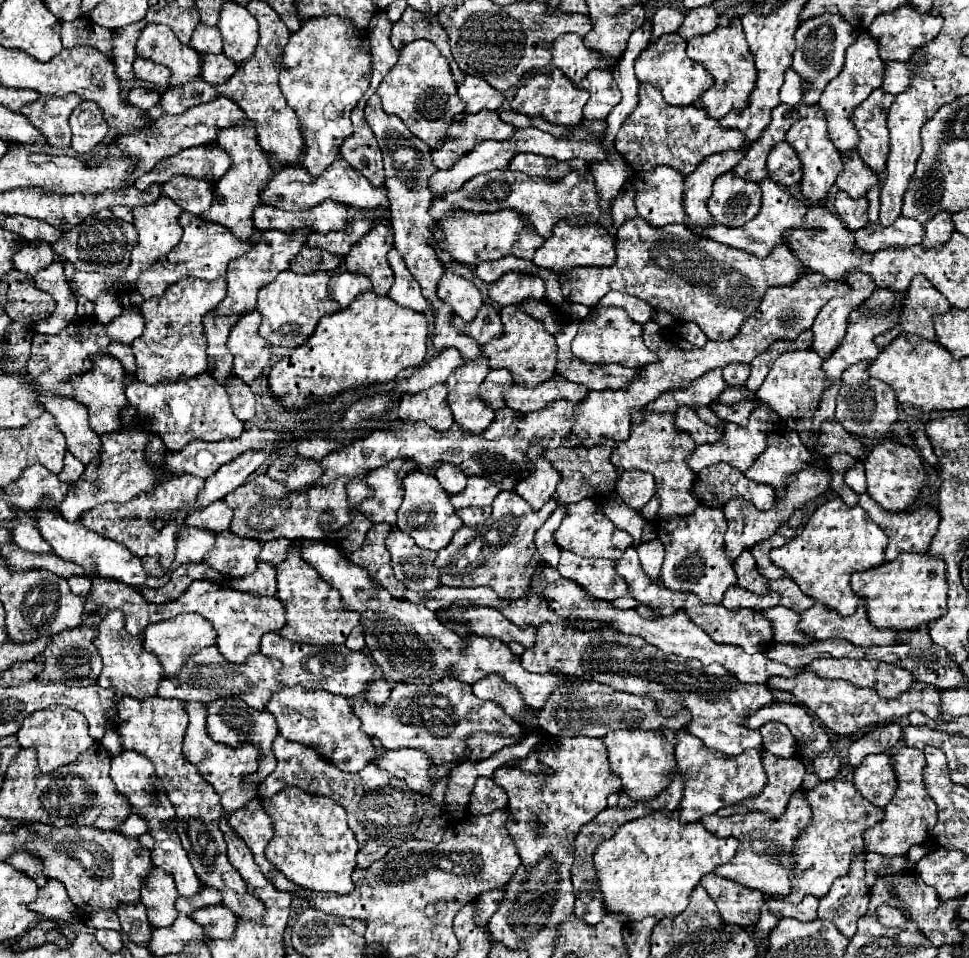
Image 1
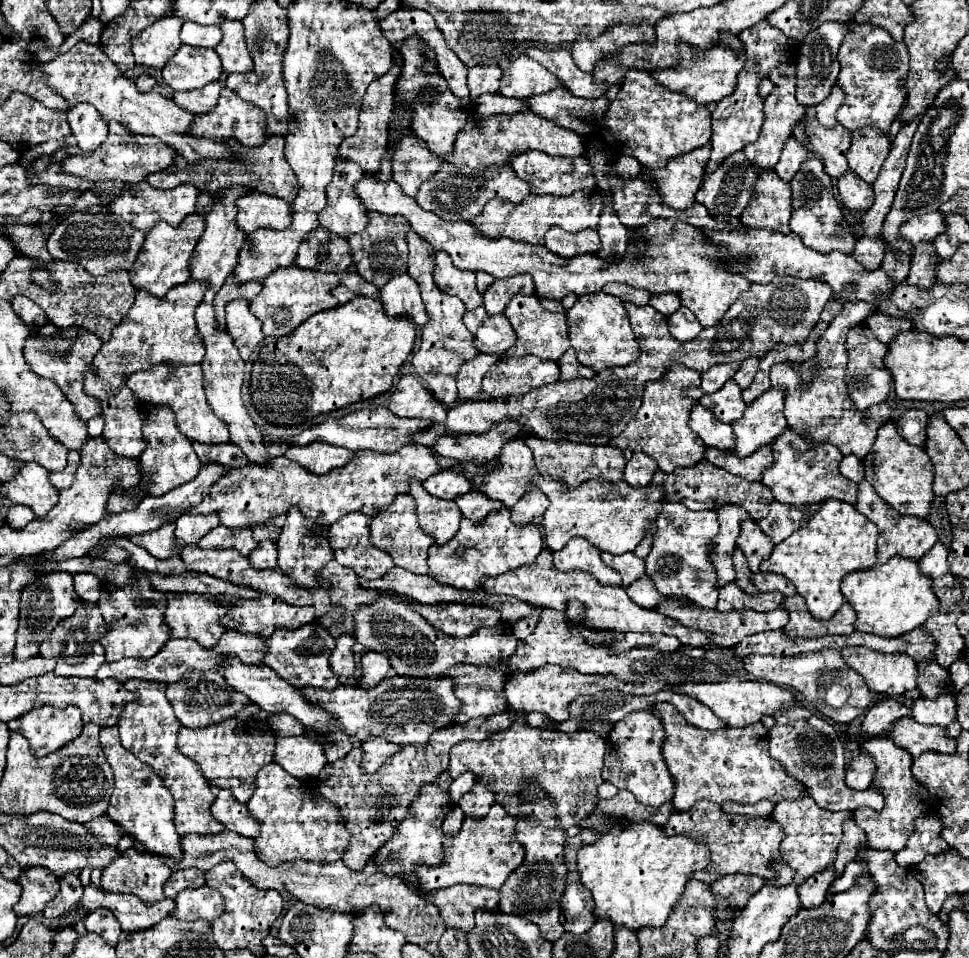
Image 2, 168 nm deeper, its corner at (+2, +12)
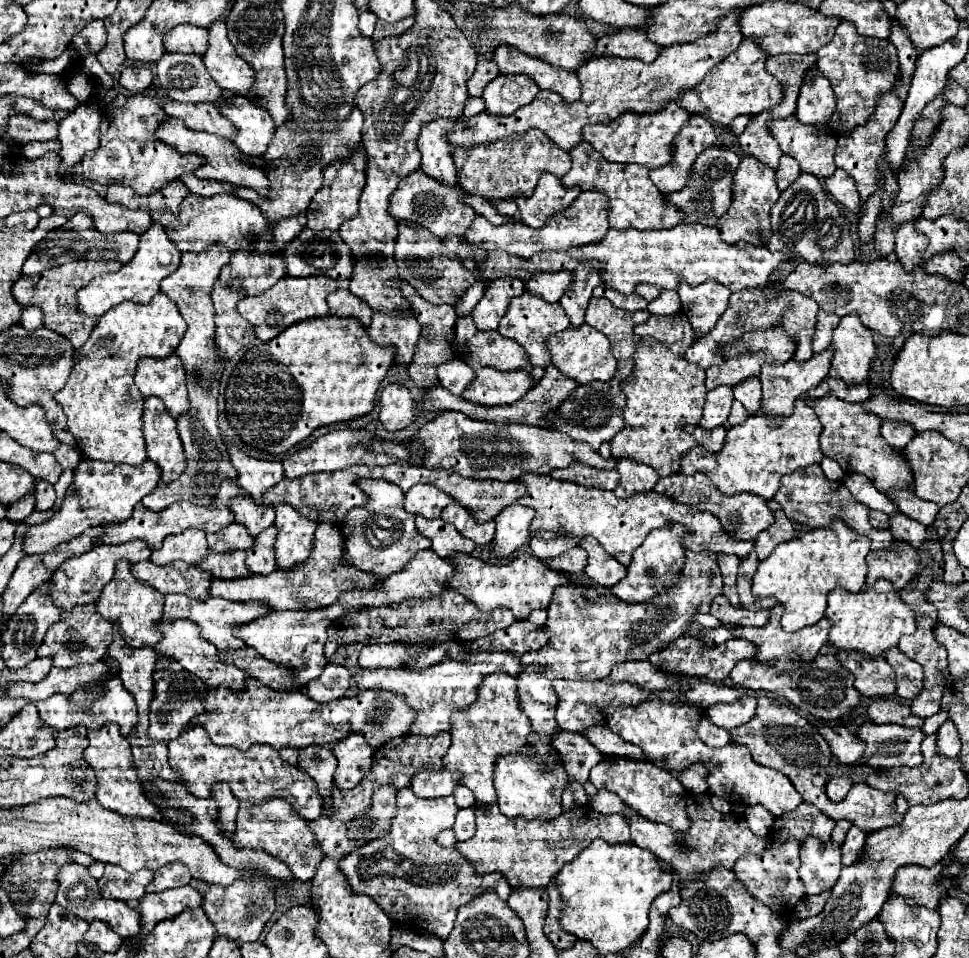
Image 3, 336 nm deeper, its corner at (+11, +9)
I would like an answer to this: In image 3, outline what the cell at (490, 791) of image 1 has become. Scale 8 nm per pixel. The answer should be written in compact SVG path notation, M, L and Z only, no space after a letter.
M474 805L458 809L456 823L454 823L452 829L454 829L458 841L466 841L466 839L470 839L474 835L474 831L476 831L476 825L474 825Z

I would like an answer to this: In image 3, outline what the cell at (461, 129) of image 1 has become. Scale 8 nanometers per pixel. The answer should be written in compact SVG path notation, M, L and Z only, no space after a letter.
M528 129L526 133L512 135L510 139L498 139L484 145L474 147L456 147L452 151L452 159L458 169L458 183L472 195L480 195L484 199L504 199L516 197L518 193L530 195L536 187L538 177L548 171L556 177L564 177L568 167L572 167L570 153L556 147L540 129Z

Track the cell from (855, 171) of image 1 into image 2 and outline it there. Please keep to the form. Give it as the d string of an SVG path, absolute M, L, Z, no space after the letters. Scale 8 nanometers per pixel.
M801 118L805 124L805 132L809 136L809 152L817 154L825 166L825 172L831 178L839 178L849 166L847 166L847 150L851 142L851 132L843 126L837 128L821 128L817 124L817 118Z

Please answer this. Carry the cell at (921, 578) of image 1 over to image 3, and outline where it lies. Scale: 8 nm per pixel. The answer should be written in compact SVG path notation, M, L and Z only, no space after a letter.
M878 579L872 587L862 589L858 593L850 593L846 589L834 589L828 595L826 617L834 623L828 635L828 643L834 649L856 649L866 655L878 657L884 649L898 645L898 639L904 633L916 631L916 613L914 607L904 603L896 587L888 579Z

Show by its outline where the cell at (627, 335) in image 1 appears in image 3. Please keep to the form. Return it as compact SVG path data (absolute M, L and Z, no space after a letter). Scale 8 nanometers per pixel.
M586 323L580 327L568 327L566 331L552 335L552 339L548 339L548 349L552 351L552 363L560 371L564 371L564 375L570 375L572 379L576 379L578 385L584 385L596 379L608 381L616 371L616 357L612 353L612 345L608 337Z

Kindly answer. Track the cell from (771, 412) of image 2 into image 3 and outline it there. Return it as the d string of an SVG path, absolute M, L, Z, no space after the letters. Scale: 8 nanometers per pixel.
M822 351L820 355L814 355L812 359L804 361L804 363L796 363L796 361L786 361L786 363L780 363L780 365L770 365L770 363L764 363L762 365L762 371L760 371L760 381L762 381L762 405L758 409L758 415L770 419L774 425L780 425L788 415L790 411L794 409L794 403L796 399L818 387L818 383L828 375L830 371L830 359L832 359L832 351Z

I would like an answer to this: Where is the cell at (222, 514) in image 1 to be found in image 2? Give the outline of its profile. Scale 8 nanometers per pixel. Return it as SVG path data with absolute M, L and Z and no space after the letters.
M183 512L175 520L175 540L177 540L179 546L197 544L215 526L219 526L217 514L201 516L201 514L187 514L187 512Z

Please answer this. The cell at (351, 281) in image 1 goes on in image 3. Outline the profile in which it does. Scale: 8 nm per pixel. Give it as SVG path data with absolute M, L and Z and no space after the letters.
M336 289L334 293L330 293L328 295L328 305L330 305L334 315L358 317L364 325L370 323L372 309L368 307L368 303L364 303L364 299L352 295L348 289Z

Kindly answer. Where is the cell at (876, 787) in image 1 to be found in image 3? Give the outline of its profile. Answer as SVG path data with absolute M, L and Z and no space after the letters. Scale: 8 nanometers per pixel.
M832 777L826 785L826 795L832 799L832 801L840 801L846 797L848 789L852 787L852 779L850 777Z

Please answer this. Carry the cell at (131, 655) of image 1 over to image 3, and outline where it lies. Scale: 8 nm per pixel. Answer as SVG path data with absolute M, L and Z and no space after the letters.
M118 563L116 565L116 575L110 583L104 585L100 597L96 599L96 611L106 619L106 621L118 621L116 627L124 635L124 641L128 647L142 649L142 647L154 647L160 641L160 619L162 619L162 605L164 605L164 595L150 587L144 581L138 581L134 577L120 579L128 573L130 563Z

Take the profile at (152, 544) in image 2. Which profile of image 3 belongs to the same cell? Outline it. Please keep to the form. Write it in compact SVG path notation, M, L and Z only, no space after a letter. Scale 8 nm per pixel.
M136 539L136 541L128 541L120 545L96 545L92 551L80 557L70 557L52 575L52 583L54 583L52 599L62 609L72 609L74 605L80 605L80 603L94 603L96 595L100 595L100 587L104 587L104 583L112 579L118 559L140 563L140 561L148 561L150 553L152 549L148 547L148 543L144 543L142 539Z

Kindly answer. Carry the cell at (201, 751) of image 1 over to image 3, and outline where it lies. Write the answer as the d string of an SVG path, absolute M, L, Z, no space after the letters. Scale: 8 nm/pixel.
M194 725L186 729L178 739L168 741L168 755L168 763L172 763L172 767L184 775L184 783L188 783L186 789L196 797L210 797L212 785L228 783L238 801L248 799L250 803L260 803L268 797L282 797L292 803L294 811L298 811L298 815L304 819L318 819L322 813L322 799L316 781L300 771L300 767L280 759L274 747L260 743L252 745L248 751L236 747L220 747L208 739L204 727Z

